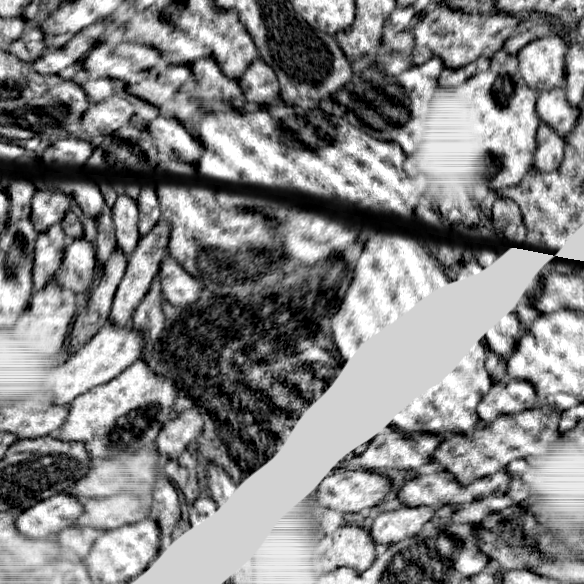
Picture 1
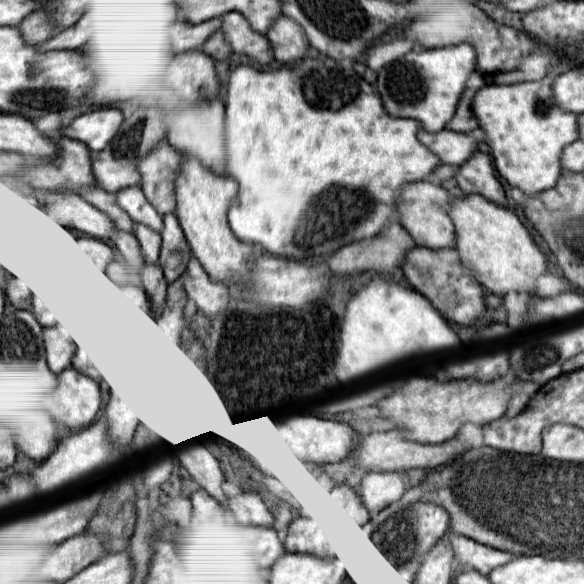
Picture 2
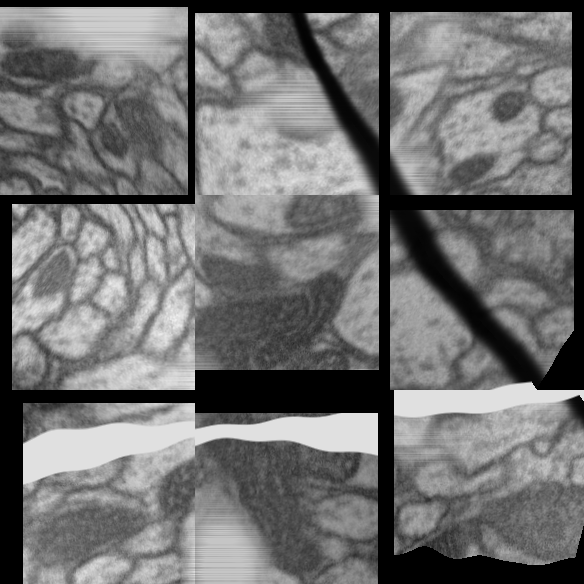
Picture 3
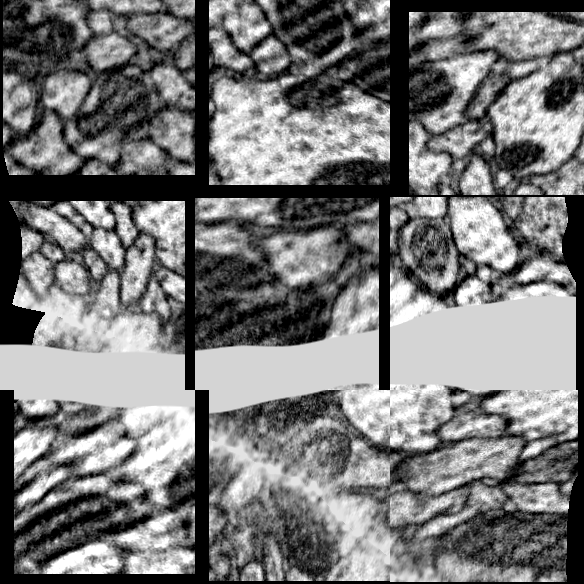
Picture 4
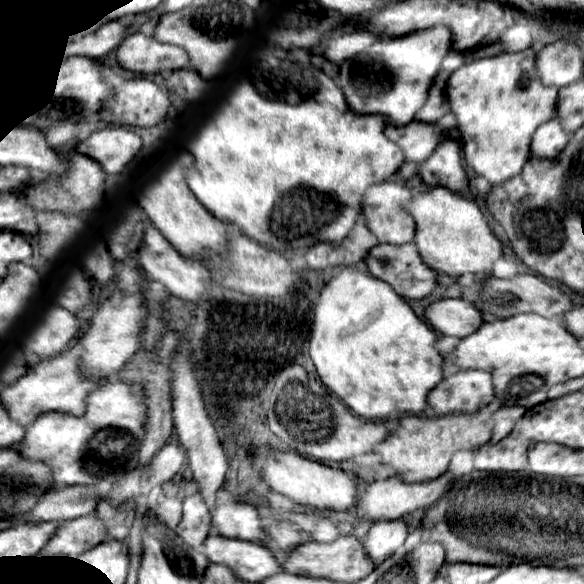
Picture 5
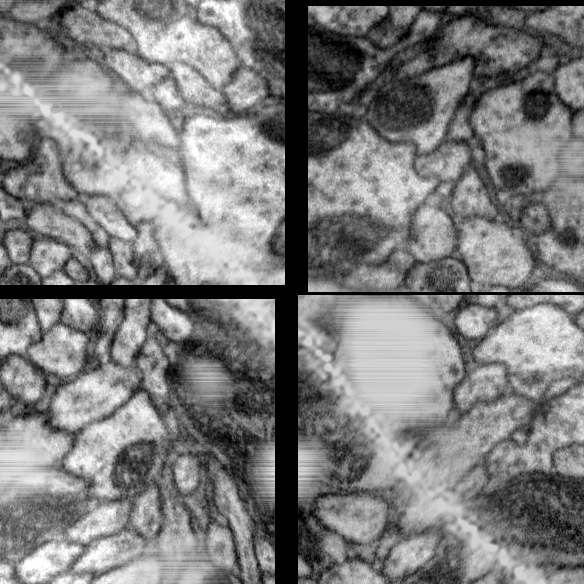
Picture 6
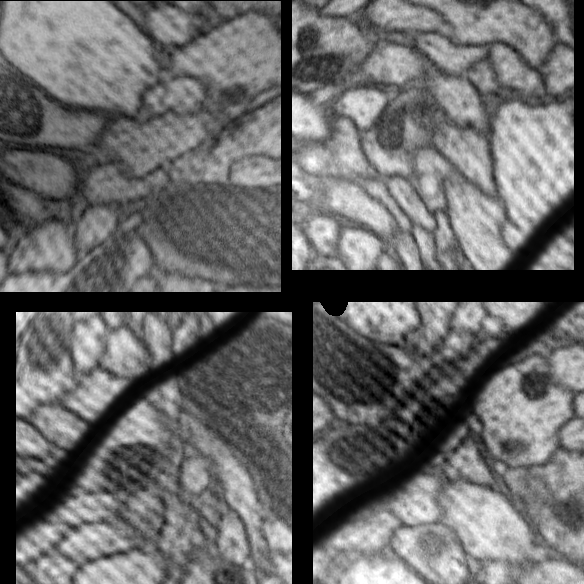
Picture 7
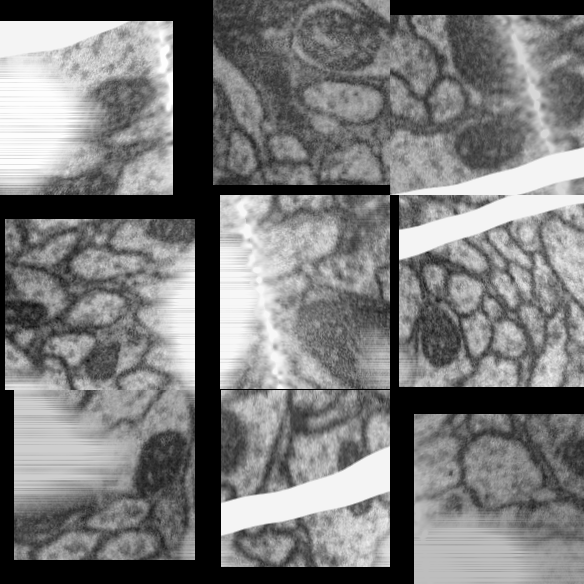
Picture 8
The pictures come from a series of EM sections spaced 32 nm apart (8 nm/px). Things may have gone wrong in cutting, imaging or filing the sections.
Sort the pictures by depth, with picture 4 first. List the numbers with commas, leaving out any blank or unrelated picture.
4, 1, 3, 6, 7, 8, 2, 5

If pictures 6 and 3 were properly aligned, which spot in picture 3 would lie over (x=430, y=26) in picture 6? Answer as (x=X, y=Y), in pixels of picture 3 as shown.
(x=403, y=27)

